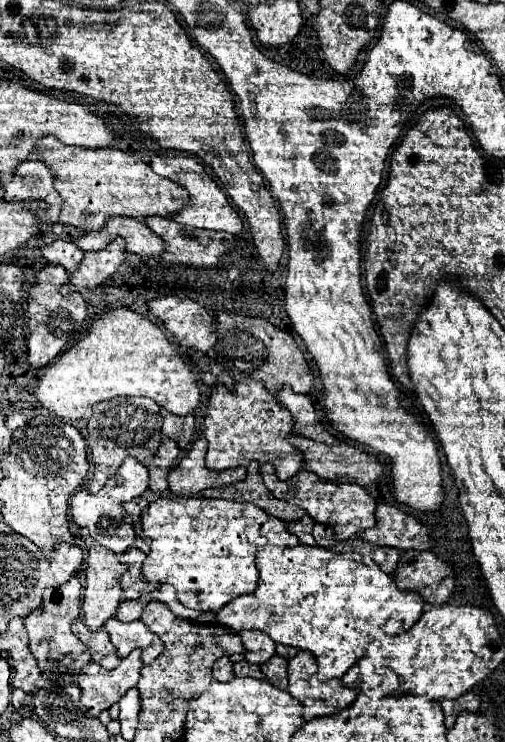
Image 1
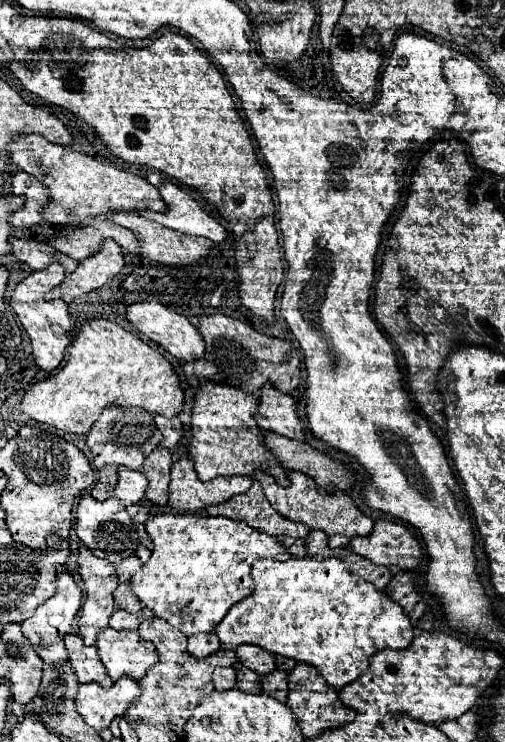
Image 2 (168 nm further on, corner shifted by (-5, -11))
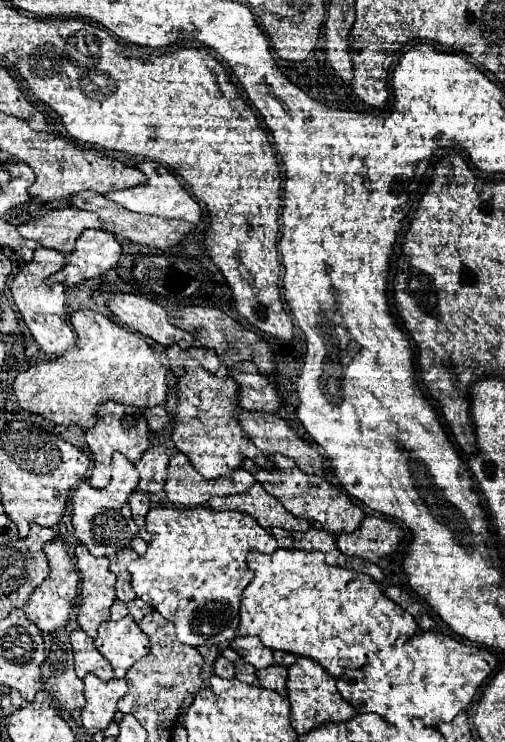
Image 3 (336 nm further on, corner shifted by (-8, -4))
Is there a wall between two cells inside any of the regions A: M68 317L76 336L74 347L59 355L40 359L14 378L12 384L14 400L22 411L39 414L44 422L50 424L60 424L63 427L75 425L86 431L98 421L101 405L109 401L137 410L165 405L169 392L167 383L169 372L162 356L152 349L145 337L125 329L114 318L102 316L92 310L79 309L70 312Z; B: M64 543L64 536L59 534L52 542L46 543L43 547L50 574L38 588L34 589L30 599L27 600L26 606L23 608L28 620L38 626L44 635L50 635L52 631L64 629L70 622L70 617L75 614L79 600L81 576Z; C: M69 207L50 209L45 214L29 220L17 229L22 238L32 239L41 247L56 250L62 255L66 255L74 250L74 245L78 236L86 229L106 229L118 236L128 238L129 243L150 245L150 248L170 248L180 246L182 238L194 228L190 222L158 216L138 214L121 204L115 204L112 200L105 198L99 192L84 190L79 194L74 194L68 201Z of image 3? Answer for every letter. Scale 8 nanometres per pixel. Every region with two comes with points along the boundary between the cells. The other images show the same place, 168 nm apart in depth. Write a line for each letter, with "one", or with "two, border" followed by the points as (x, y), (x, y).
A: one
B: one
C: two, border (69, 207), (92, 211), (98, 217), (102, 227)

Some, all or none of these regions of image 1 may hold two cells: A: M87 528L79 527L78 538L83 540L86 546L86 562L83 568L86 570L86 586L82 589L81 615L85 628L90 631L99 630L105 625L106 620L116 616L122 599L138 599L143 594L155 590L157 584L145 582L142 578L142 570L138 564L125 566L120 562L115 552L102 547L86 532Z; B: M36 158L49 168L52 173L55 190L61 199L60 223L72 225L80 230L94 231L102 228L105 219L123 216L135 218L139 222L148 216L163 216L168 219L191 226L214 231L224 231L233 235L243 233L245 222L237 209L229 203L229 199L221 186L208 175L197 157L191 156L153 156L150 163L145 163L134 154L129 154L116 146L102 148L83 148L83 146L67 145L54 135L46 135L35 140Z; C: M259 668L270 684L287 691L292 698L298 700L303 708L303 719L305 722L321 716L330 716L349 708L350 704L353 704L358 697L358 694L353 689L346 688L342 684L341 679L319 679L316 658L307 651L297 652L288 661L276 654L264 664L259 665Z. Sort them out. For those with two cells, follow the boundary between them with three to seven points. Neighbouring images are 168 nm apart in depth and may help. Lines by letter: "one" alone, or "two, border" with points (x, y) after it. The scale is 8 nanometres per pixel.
A: two, border (127, 567), (119, 580), (119, 587), (123, 598)
B: two, border (149, 163), (154, 171), (178, 183), (185, 191), (186, 201), (184, 206), (166, 216)
C: two, border (287, 661), (287, 676), (287, 690)

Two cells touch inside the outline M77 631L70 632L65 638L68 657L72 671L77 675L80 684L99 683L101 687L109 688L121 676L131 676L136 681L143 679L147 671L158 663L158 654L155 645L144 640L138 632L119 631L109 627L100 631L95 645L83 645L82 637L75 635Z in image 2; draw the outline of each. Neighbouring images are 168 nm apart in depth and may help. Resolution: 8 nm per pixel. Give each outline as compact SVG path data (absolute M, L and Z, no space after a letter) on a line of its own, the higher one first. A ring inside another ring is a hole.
M109 627L100 631L95 646L114 682L125 675L139 681L158 663L155 645L140 637L138 632L119 631Z
M77 631L70 632L65 638L68 657L72 671L77 675L80 684L99 683L101 687L109 688L113 685L113 679L108 674L105 665L101 662L97 646L83 645L82 637L75 635Z

